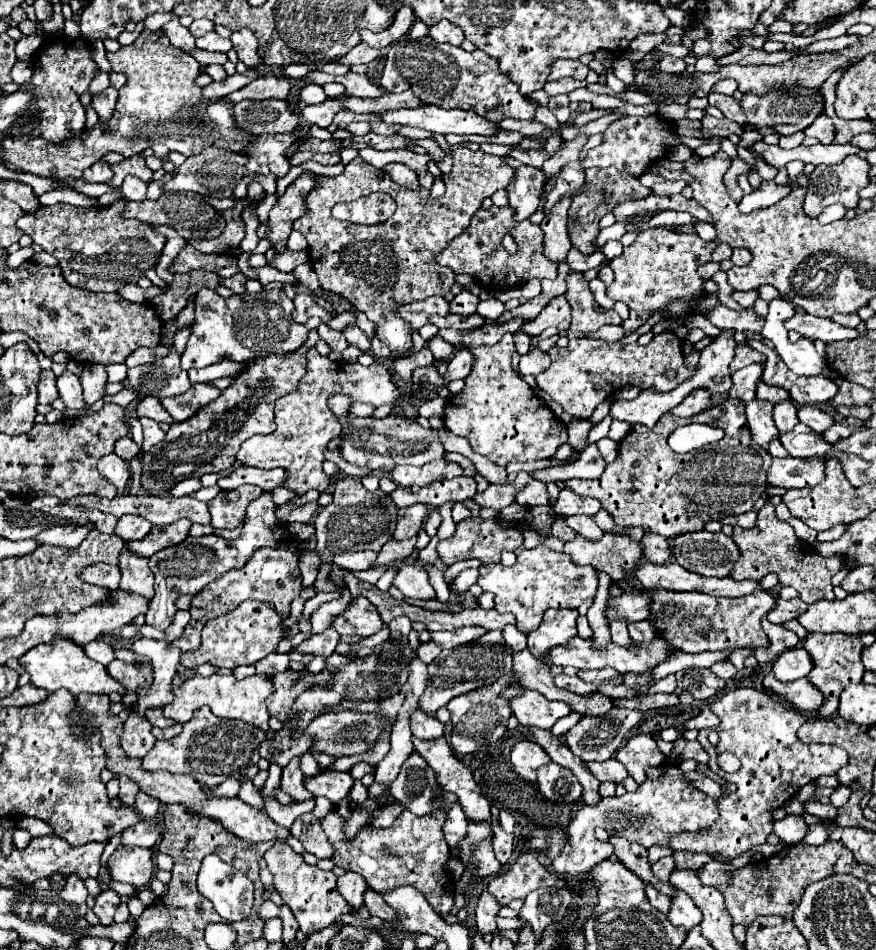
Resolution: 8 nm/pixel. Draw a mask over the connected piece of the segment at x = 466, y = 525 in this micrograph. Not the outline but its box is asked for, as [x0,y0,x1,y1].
[438,499,522,565]

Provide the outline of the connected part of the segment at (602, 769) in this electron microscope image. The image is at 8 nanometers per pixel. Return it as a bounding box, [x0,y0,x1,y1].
[586,759,628,785]

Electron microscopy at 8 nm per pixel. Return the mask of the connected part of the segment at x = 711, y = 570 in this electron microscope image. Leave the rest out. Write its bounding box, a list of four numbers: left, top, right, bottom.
[672,531,740,577]

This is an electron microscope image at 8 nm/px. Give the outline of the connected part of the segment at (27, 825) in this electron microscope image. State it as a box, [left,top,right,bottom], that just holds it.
[16,817,54,837]

